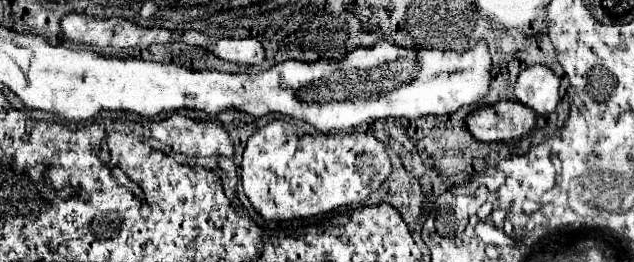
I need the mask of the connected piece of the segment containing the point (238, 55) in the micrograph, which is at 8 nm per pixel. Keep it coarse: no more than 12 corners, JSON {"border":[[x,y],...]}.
{"border":[[218,39],[216,57],[248,67],[264,61],[258,39]]}

